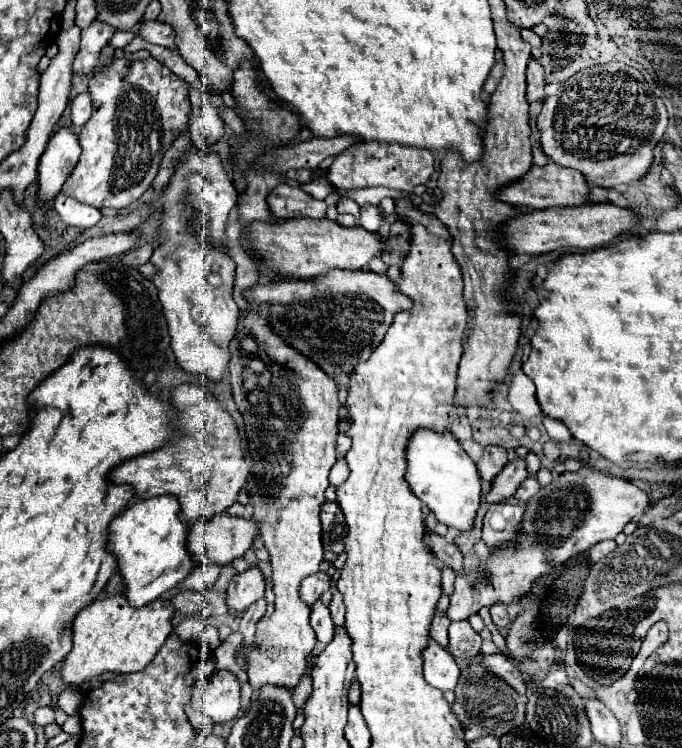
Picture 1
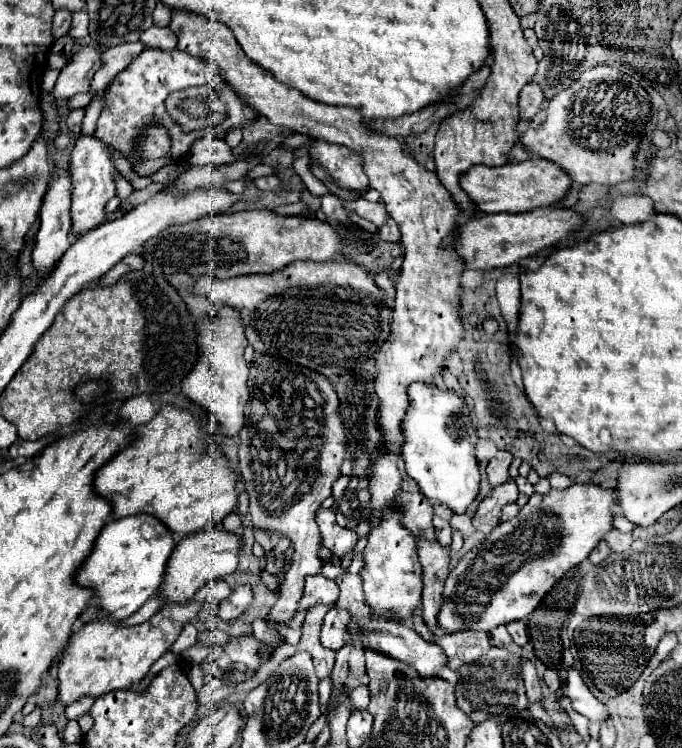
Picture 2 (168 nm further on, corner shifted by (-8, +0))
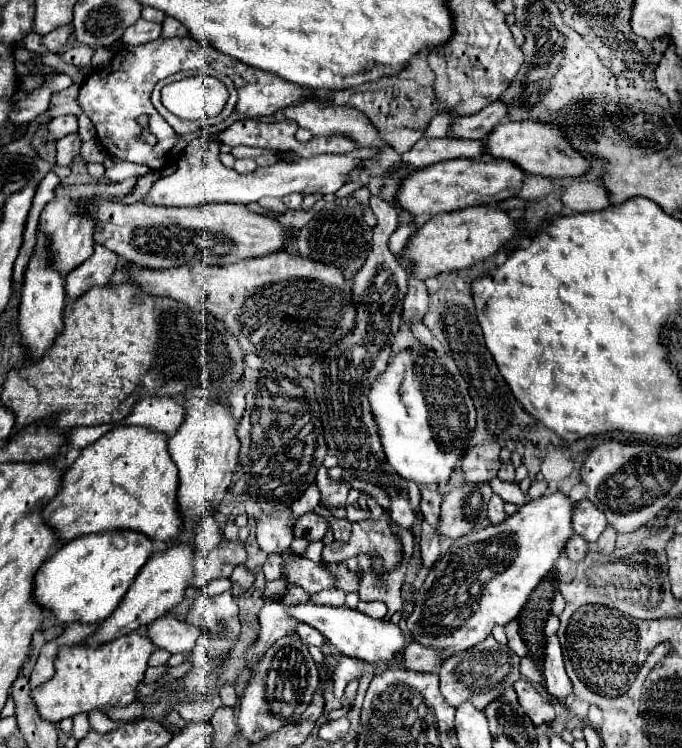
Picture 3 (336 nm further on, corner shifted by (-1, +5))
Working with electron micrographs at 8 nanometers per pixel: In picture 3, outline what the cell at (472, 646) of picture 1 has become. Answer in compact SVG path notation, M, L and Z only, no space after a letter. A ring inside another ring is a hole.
M411 642L403 648L401 652L403 656L403 668L405 670L413 670L413 672L435 672L441 664L441 652L425 648L417 642Z

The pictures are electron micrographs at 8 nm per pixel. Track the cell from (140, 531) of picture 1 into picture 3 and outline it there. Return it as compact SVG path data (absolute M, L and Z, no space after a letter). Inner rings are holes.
M123 530L123 532L105 532L105 534L83 534L75 540L59 546L57 554L49 556L49 560L45 560L45 566L41 566L37 570L37 576L33 580L35 602L39 602L41 608L51 612L51 616L55 618L57 624L71 624L71 622L99 624L113 614L113 610L117 608L117 604L121 602L121 598L129 590L133 578L139 574L143 564L149 560L151 552L153 552L151 540L139 532ZM113 536L121 536L125 540L123 550L117 550L113 546L113 542L111 542Z

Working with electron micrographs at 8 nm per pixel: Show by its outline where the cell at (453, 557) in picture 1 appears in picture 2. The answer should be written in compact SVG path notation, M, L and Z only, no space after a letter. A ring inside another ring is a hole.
M402 491L398 497L398 505L404 505L404 517L402 523L414 533L418 539L426 539L430 543L436 543L436 529L432 525L434 509L428 503L428 499L422 493L408 493Z

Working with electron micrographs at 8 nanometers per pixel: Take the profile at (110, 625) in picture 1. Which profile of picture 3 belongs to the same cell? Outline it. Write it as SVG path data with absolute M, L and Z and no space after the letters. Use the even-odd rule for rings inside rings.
M137 632L115 638L113 642L99 648L61 648L55 662L55 676L31 692L39 716L47 722L61 722L65 718L87 714L91 710L107 710L113 706L131 704L137 696L135 688L145 676L153 650L155 646L151 640Z

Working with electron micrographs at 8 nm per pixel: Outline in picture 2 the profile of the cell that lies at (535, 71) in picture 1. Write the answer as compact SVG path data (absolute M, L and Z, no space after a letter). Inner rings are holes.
M530 81L524 85L524 89L520 91L520 121L532 119L536 113L540 113L542 105L544 105L544 91L538 83Z

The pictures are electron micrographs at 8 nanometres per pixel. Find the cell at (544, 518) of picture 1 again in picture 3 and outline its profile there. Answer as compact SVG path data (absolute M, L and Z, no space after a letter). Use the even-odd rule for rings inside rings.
M555 492L531 500L497 526L487 526L451 542L421 584L425 592L421 604L417 604L415 594L415 608L407 618L413 638L421 646L443 652L447 660L455 652L469 650L485 640L493 626L515 620L533 588L553 568L567 538L573 534L571 512L571 500Z

